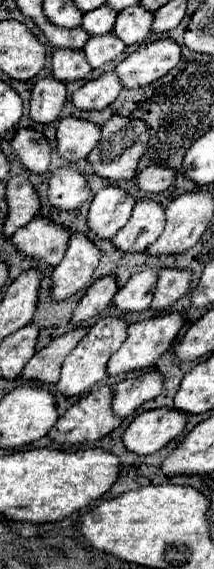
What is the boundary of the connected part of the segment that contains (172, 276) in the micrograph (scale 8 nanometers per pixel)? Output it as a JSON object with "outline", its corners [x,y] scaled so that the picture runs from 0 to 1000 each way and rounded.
{"outline":[[[748,473],[701,543],[776,547],[879,511],[879,501],[888,501],[888,476]]]}

